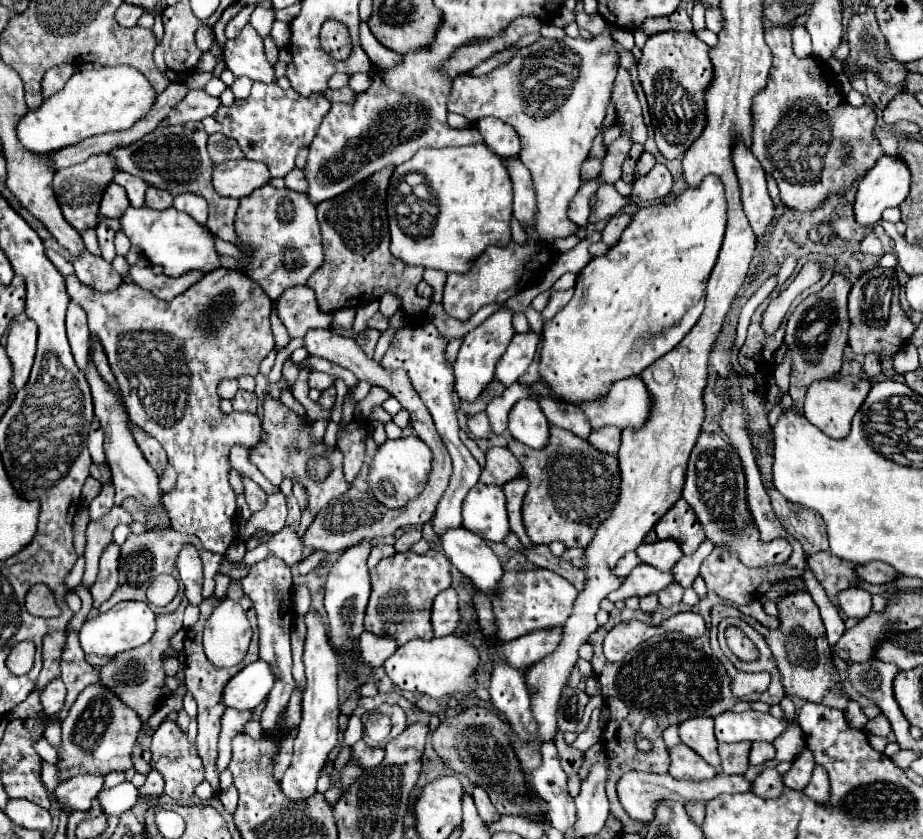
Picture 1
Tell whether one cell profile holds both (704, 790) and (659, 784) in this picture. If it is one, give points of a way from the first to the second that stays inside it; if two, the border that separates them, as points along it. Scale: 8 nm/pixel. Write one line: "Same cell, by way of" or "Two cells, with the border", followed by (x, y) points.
Same cell, by way of (682, 788)

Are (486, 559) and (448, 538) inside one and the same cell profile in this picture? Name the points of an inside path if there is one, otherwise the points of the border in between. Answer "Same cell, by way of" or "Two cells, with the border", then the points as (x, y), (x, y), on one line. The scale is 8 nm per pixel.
Same cell, by way of (464, 557)

